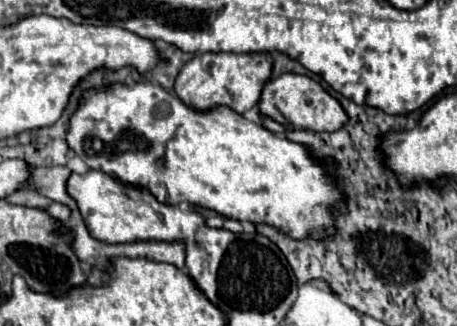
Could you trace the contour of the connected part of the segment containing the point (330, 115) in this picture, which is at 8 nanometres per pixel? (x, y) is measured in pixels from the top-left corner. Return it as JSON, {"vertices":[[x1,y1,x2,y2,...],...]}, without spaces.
{"vertices":[[286,73,286,75,280,75,272,81,266,83,264,91,262,91,262,97,260,97,260,113,286,125,286,127,292,127,292,129,310,129,310,131,338,131,342,129,342,125,346,125,348,117,346,117,346,111,342,109,340,101,334,99,328,91,322,89,320,83,316,83,314,79,306,77,306,75,296,75,296,73]]}

